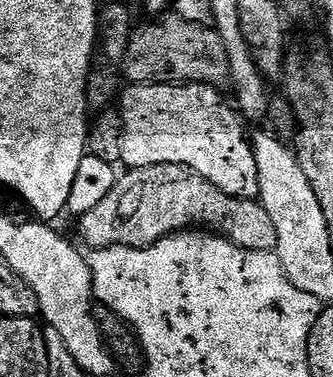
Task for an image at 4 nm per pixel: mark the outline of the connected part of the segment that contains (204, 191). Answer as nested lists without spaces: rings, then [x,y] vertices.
[[[181,165],[136,167],[123,174],[116,178],[113,189],[109,189],[109,197],[105,197],[96,207],[89,209],[89,213],[78,216],[79,231],[88,243],[88,248],[148,247],[166,235],[178,235],[180,231],[199,229],[204,223],[207,226],[204,228],[214,229],[224,239],[246,251],[275,251],[277,225],[273,225],[269,213],[265,213],[263,204],[258,199],[229,197],[229,193],[221,193],[217,185]]]

